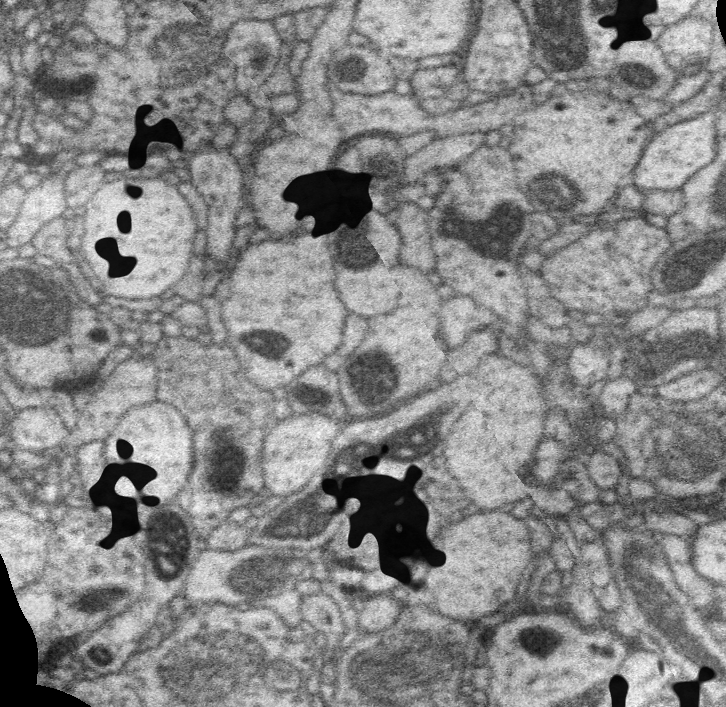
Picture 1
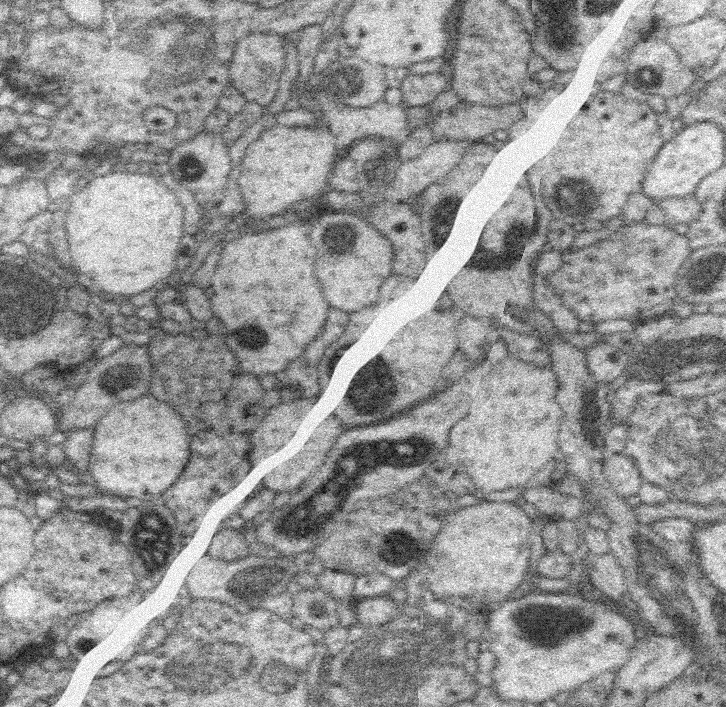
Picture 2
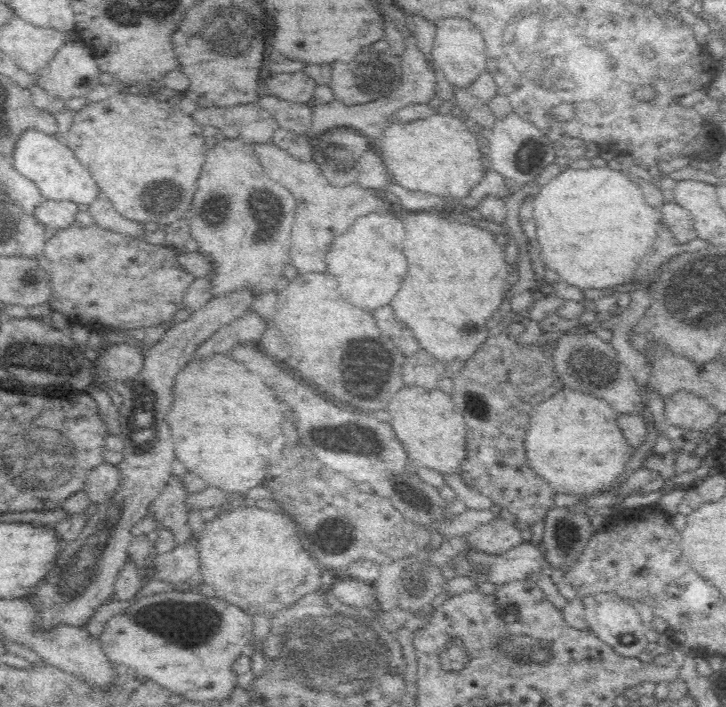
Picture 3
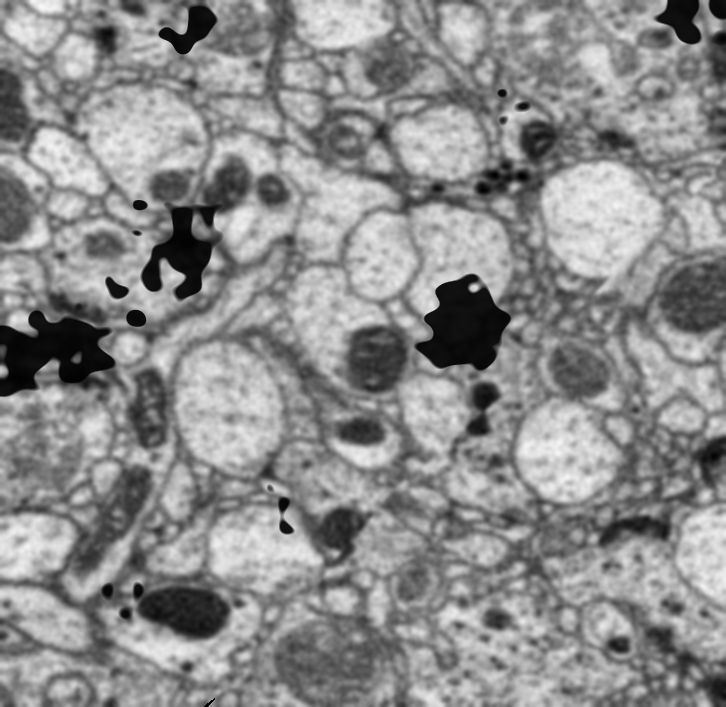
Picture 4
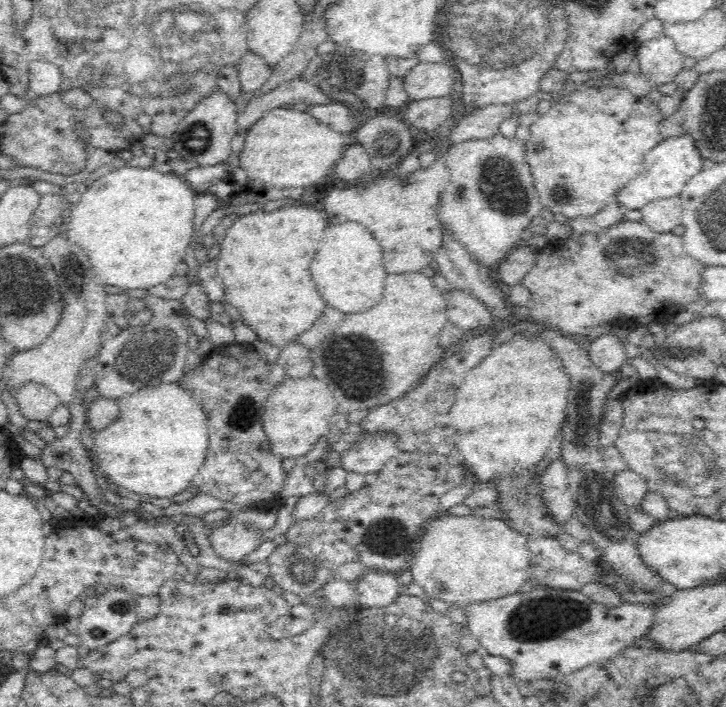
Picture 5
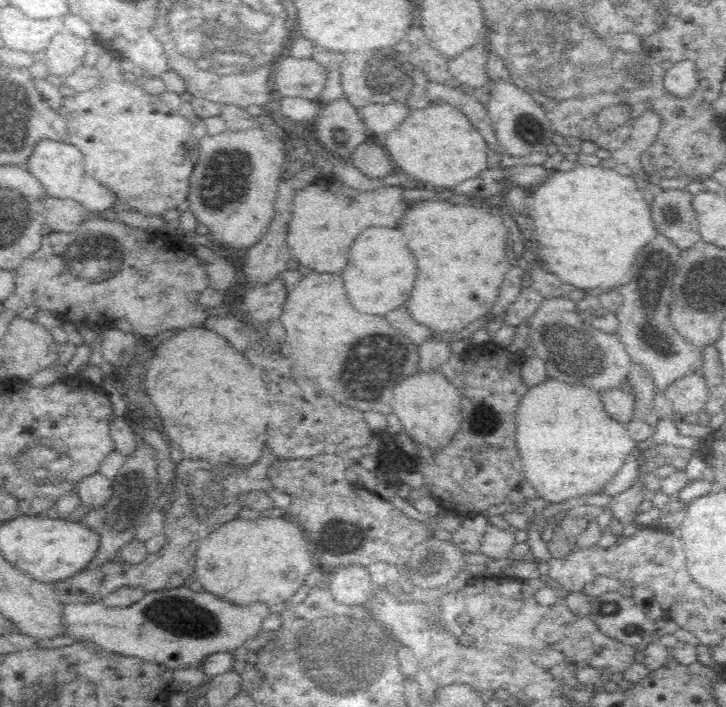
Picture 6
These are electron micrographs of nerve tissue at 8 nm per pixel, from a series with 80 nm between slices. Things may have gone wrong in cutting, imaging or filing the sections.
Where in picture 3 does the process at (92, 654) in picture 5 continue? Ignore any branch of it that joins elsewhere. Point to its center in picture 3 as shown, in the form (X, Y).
(580, 683)

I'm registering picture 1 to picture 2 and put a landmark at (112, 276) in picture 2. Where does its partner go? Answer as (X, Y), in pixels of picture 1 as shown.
(126, 281)

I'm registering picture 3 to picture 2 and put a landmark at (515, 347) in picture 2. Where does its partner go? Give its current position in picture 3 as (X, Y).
(221, 349)

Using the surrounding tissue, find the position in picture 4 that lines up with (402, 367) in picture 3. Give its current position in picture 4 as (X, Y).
(410, 358)

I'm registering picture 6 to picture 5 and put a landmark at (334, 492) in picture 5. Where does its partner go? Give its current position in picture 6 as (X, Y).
(391, 492)

